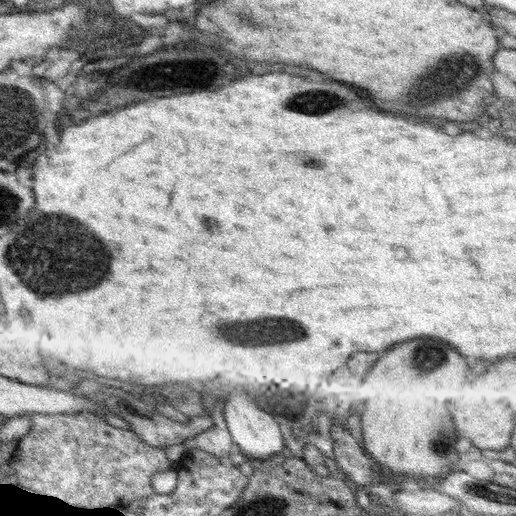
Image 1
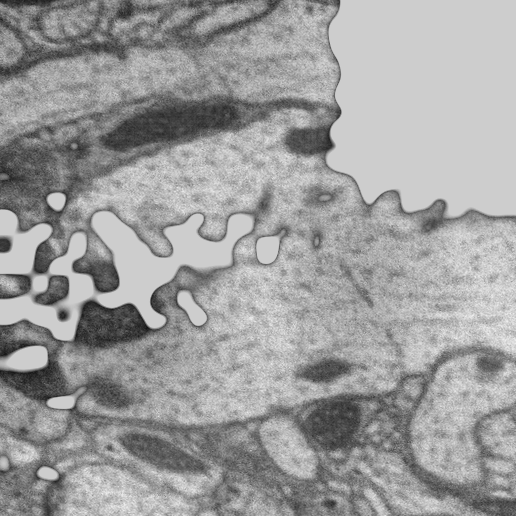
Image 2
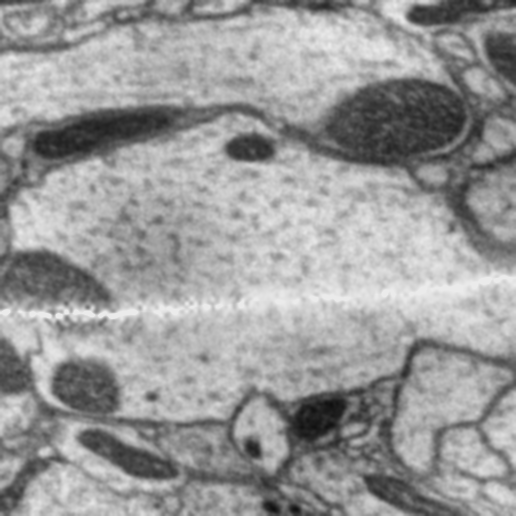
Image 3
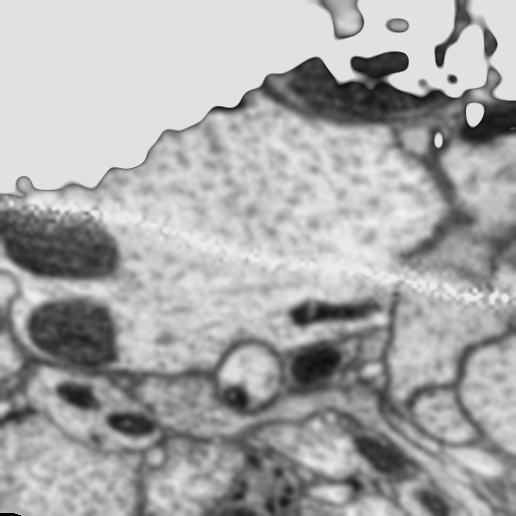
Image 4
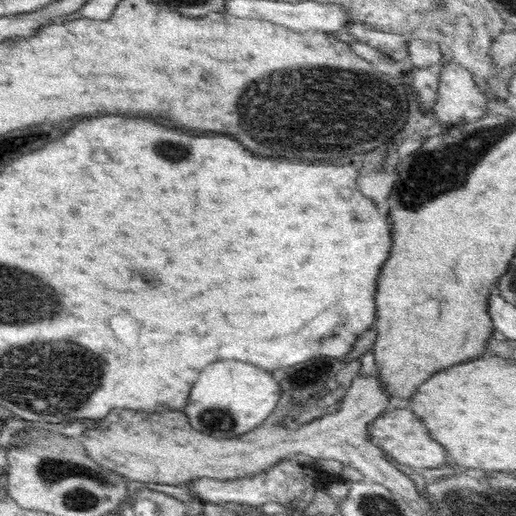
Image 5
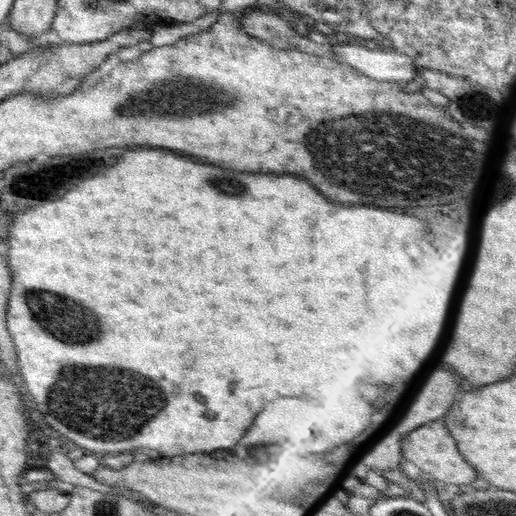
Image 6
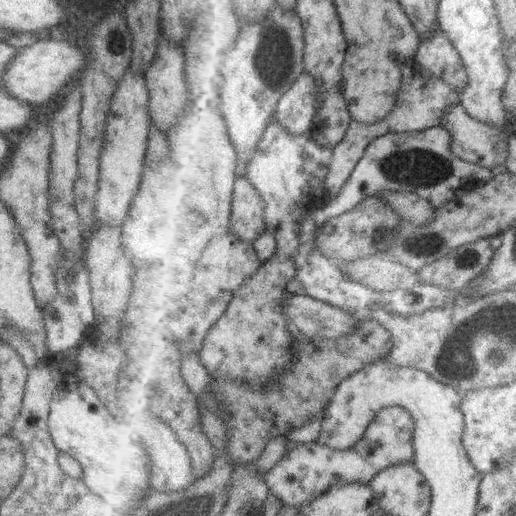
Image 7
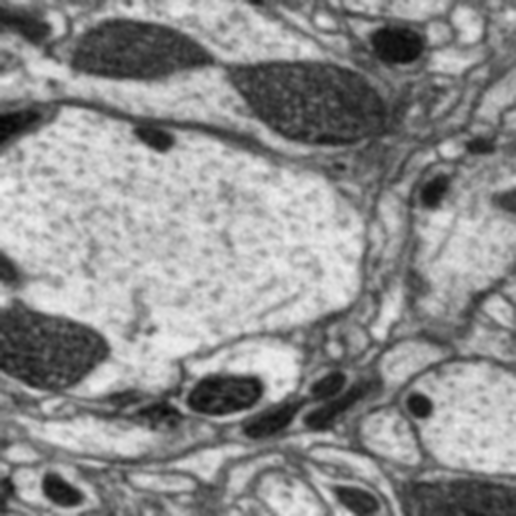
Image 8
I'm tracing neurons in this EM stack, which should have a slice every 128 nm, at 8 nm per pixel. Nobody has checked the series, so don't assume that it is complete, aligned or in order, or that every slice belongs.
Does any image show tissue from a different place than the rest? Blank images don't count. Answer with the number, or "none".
7

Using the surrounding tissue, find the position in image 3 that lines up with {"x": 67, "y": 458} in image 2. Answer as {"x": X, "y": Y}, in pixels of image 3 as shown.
{"x": 39, "y": 455}

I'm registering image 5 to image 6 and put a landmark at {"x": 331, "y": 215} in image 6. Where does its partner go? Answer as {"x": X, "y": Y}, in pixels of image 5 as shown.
{"x": 256, "y": 173}

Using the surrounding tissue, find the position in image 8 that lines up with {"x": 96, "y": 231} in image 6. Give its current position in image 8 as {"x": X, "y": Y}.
{"x": 45, "y": 185}

